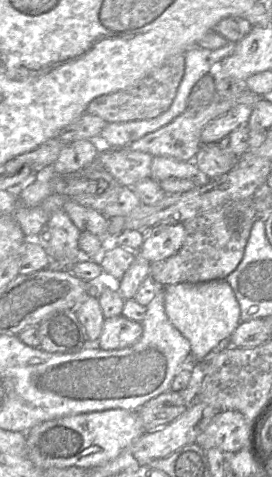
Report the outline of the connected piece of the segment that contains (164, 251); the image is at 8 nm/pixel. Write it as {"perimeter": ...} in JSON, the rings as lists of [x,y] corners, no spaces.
{"perimeter":[[[183,223],[157,224],[149,230],[138,230],[144,234],[144,241],[138,250],[149,263],[166,259],[176,254],[185,239]]]}

